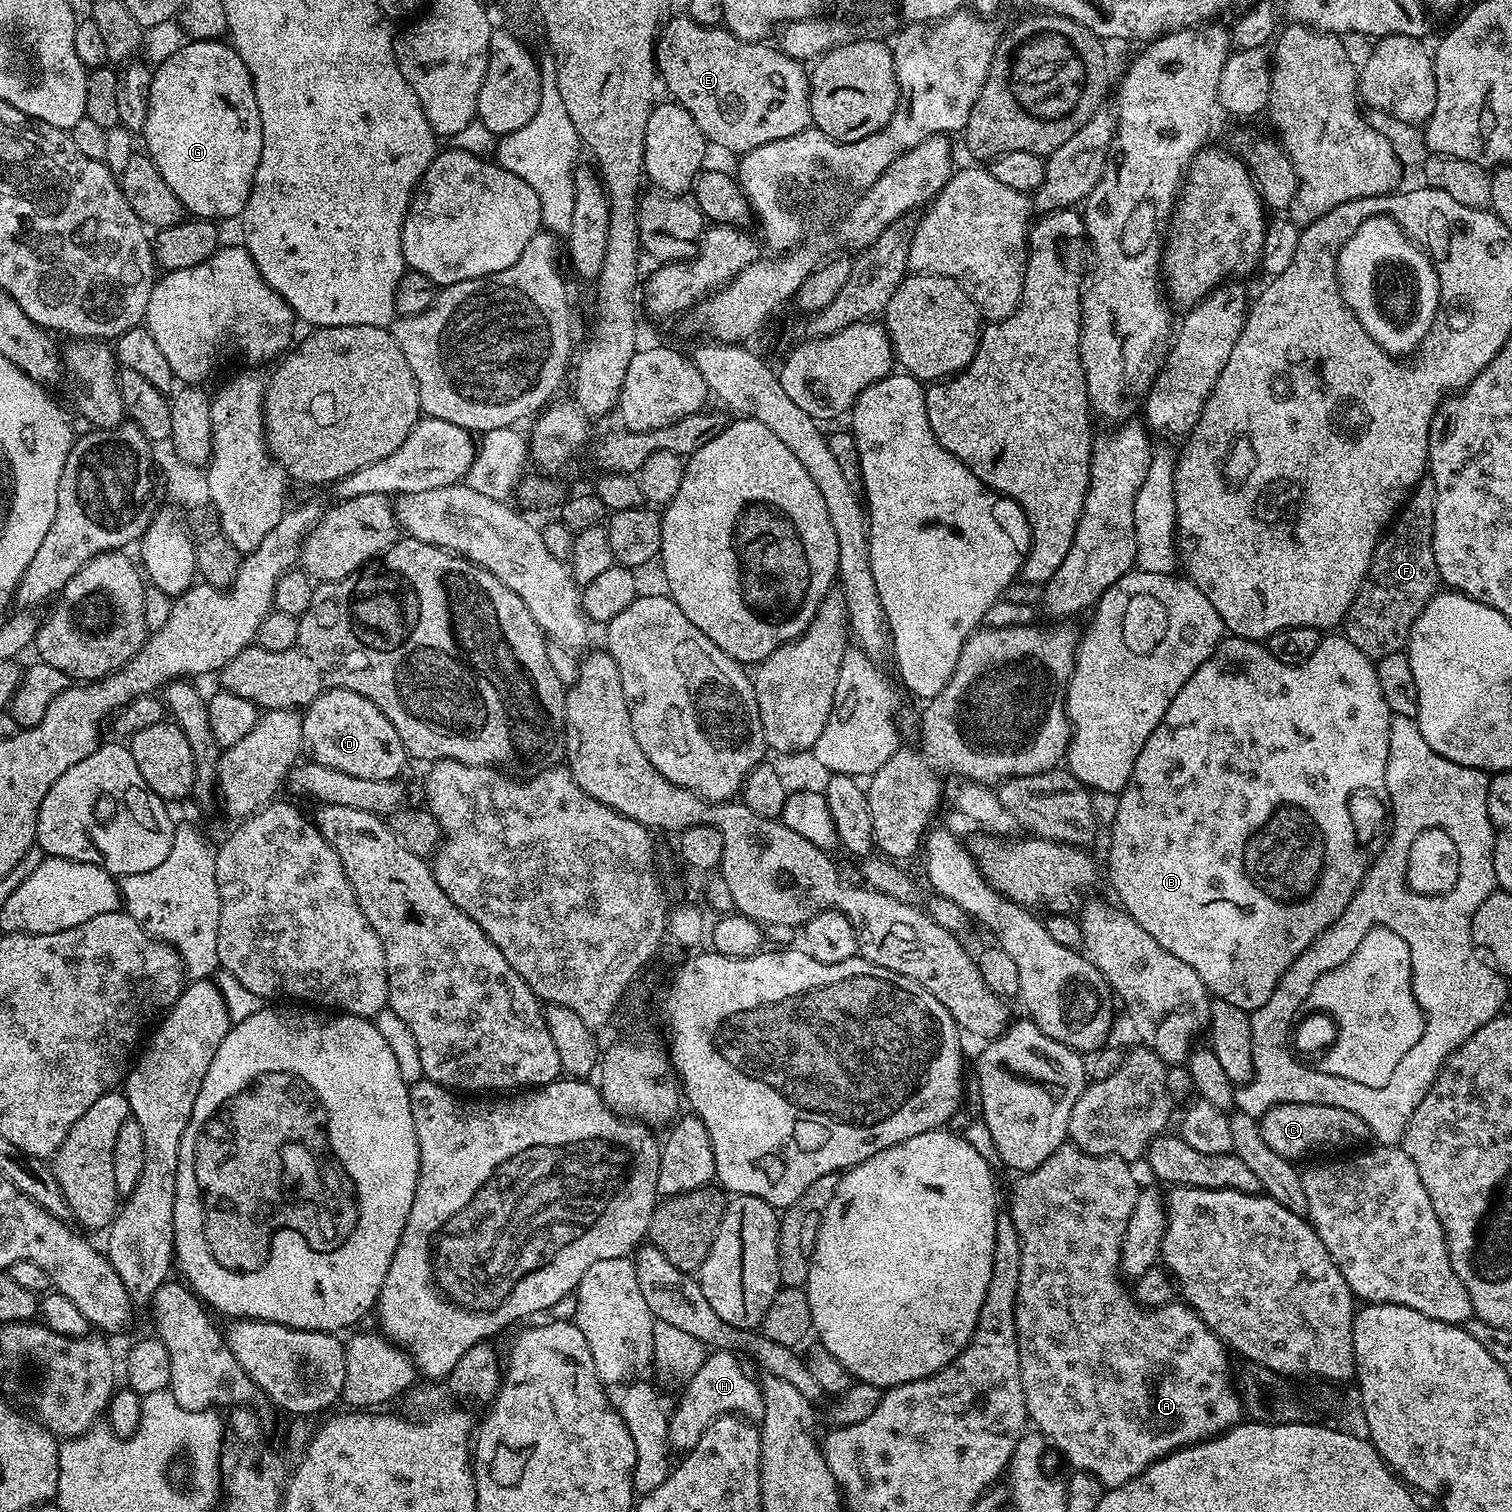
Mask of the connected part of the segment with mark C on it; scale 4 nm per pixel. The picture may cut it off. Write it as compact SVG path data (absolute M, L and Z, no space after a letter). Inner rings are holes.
M1280 1103L1275 1104L1270 1111L1260 1118L1262 1136L1269 1143L1272 1150L1277 1151L1282 1157L1291 1160L1310 1152L1328 1152L1334 1154L1359 1147L1360 1143L1371 1137L1369 1127L1362 1118L1350 1110L1341 1107L1326 1106L1316 1103ZM1354 1146L1353 1148L1350 1148Z

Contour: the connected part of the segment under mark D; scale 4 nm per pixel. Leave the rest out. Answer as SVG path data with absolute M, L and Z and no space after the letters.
M326 690L303 709L300 725L303 747L317 764L330 766L330 770L342 770L342 774L354 774L354 778L394 780L401 775L406 753L398 730L390 726L390 718L386 718L370 698L354 694L354 690Z

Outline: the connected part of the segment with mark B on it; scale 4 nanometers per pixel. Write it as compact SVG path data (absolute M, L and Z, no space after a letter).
M1343 634L1325 635L1318 650L1301 664L1278 662L1263 643L1241 636L1229 635L1221 640L1215 654L1194 670L1190 682L1186 682L1174 702L1170 702L1170 710L1166 710L1162 722L1154 726L1154 734L1146 738L1146 746L1142 746L1142 754L1138 754L1134 762L1130 782L1119 793L1117 818L1110 825L1112 841L1108 844L1108 880L1116 891L1119 907L1128 912L1162 950L1170 950L1174 958L1182 958L1182 962L1202 978L1213 997L1231 1002L1243 1012L1257 1012L1266 998L1274 994L1282 974L1286 974L1289 966L1338 919L1342 910L1346 910L1350 898L1354 898L1370 871L1370 860L1364 857L1365 845L1352 840L1344 800L1348 800L1348 792L1360 788L1360 784L1380 788L1380 776L1386 776L1392 717L1386 698L1382 698L1382 686L1378 686L1375 663Z

